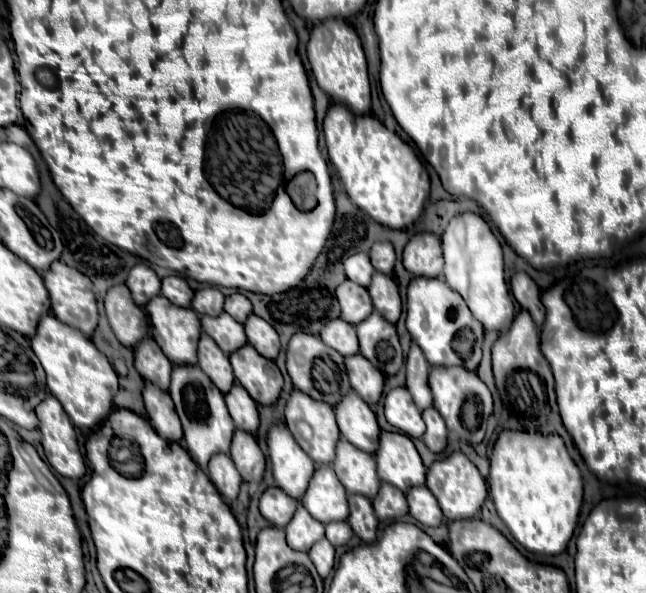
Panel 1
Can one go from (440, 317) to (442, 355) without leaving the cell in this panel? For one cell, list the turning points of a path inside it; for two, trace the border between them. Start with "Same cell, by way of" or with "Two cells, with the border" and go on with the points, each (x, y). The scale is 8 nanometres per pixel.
Same cell, by way of (438, 355)

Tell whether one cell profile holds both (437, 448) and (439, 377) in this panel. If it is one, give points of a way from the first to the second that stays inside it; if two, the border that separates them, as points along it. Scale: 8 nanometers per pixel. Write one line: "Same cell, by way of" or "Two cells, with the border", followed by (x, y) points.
Two cells, with the border (434, 407), (446, 421), (446, 426), (453, 437)

